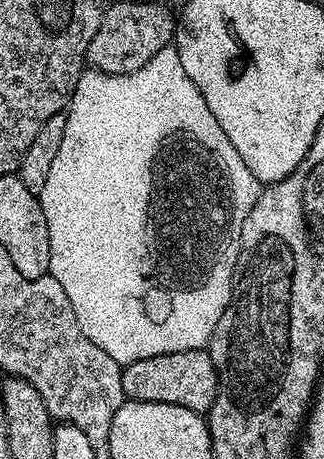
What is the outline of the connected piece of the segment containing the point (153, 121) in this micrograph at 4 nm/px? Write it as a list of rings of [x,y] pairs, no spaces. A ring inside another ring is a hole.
[[[175,44],[158,51],[154,59],[133,73],[81,73],[66,112],[66,135],[62,135],[62,147],[58,147],[58,156],[54,158],[50,175],[46,175],[46,183],[38,196],[46,215],[46,227],[50,227],[48,271],[58,279],[58,283],[62,283],[62,291],[66,291],[66,299],[70,299],[70,307],[74,307],[82,335],[86,335],[90,343],[98,343],[98,347],[102,347],[102,351],[122,367],[154,355],[204,349],[232,298],[232,276],[240,254],[242,223],[246,223],[246,215],[250,215],[250,207],[254,207],[262,188],[261,182],[256,180],[250,167],[242,163],[242,155],[234,151],[234,143],[226,139],[226,131],[218,127],[218,119],[210,115],[210,107],[206,107],[206,99],[202,99],[202,91],[194,87],[190,75],[186,75],[182,67],[182,59],[178,59]]]

